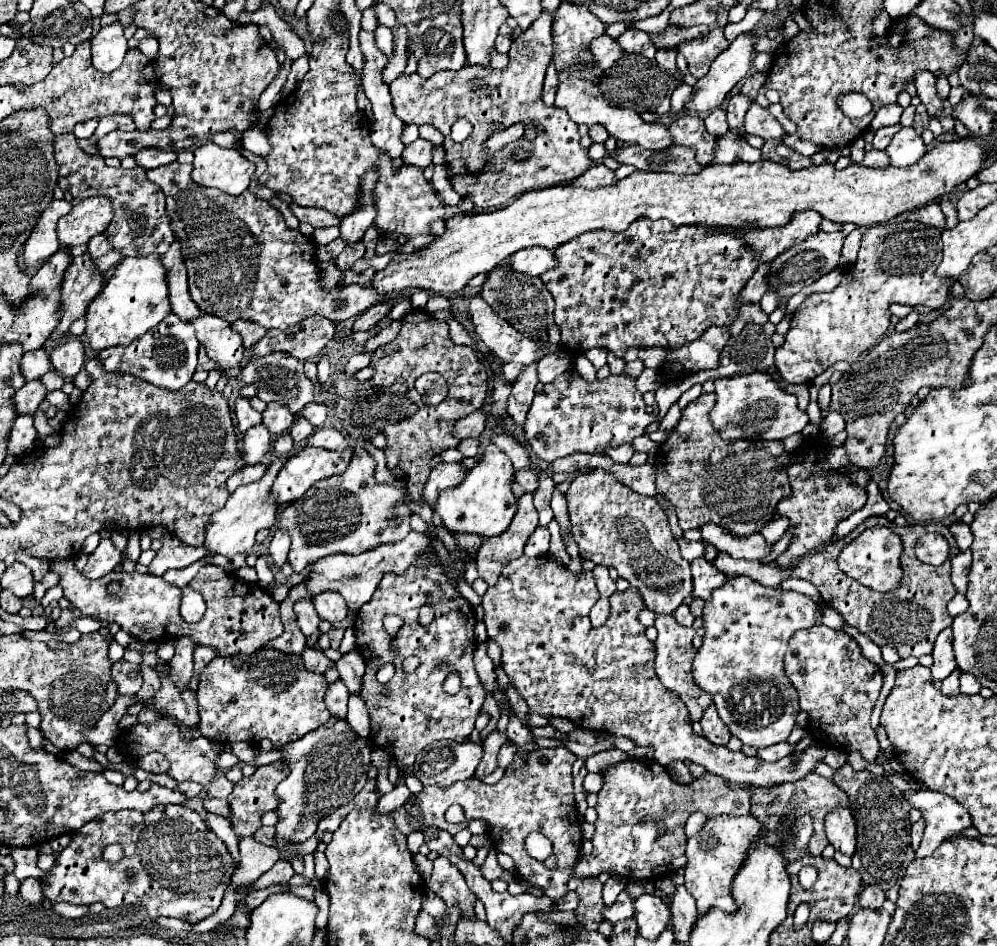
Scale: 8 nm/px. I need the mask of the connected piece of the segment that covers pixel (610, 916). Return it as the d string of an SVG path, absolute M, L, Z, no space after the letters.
M621 891L621 895L617 897L617 901L611 907L603 909L603 915L607 921L611 923L619 923L625 919L631 919L635 915L635 905L633 905L633 897L627 891Z

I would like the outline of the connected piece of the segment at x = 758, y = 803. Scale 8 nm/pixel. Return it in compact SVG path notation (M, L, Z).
M809 773L805 779L795 781L795 783L779 783L779 785L771 785L771 787L755 787L755 785L745 785L745 783L731 783L727 781L727 785L731 789L749 789L751 791L751 815L763 825L763 827L779 827L779 819L783 819L783 815L791 815L791 819L797 819L799 815L811 815L813 819L813 835L809 841L809 849L807 855L821 855L823 849L829 845L827 837L825 837L825 829L823 829L823 819L825 815L835 809L835 807L843 807L849 805L847 795L829 779L817 775L817 773Z

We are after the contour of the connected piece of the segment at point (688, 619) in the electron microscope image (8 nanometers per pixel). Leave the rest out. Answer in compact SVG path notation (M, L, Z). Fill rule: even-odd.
M683 603L683 607L679 607L679 609L675 611L675 619L677 619L677 623L681 623L683 627L691 627L693 621L695 621L695 617L691 615L689 605L685 605L685 603Z

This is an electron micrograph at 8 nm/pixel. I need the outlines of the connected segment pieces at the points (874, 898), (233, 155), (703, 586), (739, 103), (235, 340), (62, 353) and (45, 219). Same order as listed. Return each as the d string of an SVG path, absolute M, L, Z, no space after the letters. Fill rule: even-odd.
M867 885L859 893L859 905L865 909L879 909L885 901L885 893L877 885Z
M207 143L195 149L191 179L203 187L217 187L229 195L241 195L255 173L255 165L237 149Z
M695 559L691 563L691 573L693 573L693 595L701 599L711 599L711 591L727 583L727 577L705 559Z
M741 93L733 95L727 101L727 123L729 123L729 131L735 133L735 135L739 135L739 137L743 137L743 139L745 139L745 133L741 133L741 127L743 127L743 117L745 117L749 105L751 105L749 97L745 97Z
M203 311L195 319L191 319L191 323L195 325L199 343L205 345L207 355L217 361L217 365L225 373L229 373L229 377L237 377L245 349L241 335L231 329L231 323Z
M73 335L65 337L51 351L51 363L53 363L53 369L59 371L63 377L73 379L81 371L81 367L85 363L85 347L83 347L83 343Z
M55 199L51 201L45 211L41 213L33 233L25 241L25 265L37 265L45 259L49 259L53 253L59 251L59 241L57 241L57 221L71 211L71 203L65 199Z

